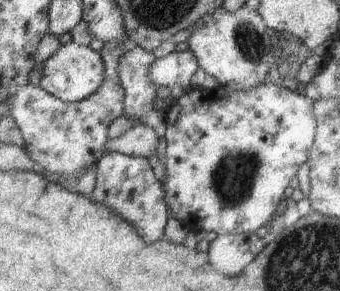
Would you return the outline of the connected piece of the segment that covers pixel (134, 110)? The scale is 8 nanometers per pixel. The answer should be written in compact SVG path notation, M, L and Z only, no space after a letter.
M135 46L122 58L119 79L125 88L125 115L139 118L140 122L153 127L157 137L166 136L166 112L153 110L157 87L150 77L150 70L157 60L151 51Z

